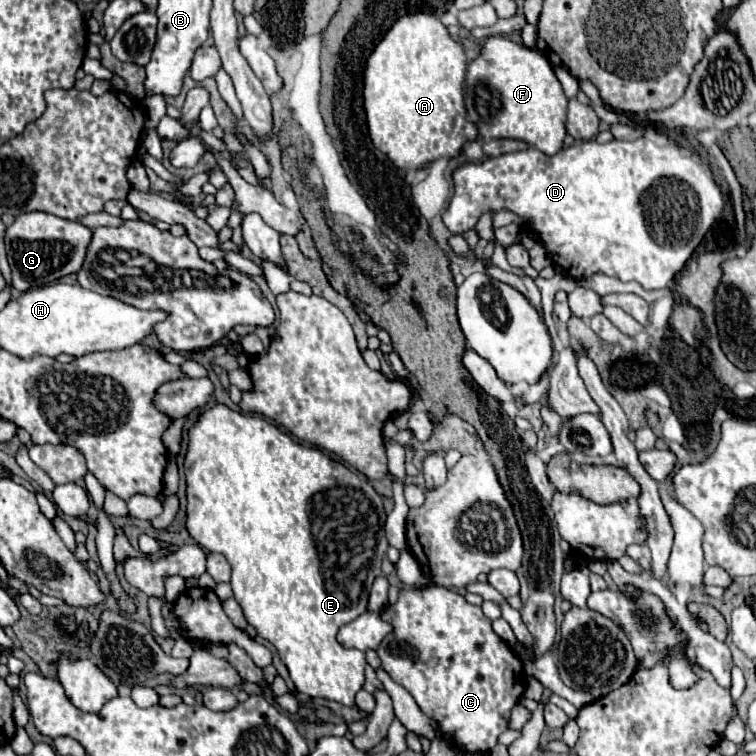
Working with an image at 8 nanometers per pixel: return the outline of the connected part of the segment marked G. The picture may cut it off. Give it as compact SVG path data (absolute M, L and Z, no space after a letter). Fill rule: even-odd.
M27 212L15 218L15 222L5 230L3 240L13 272L13 288L25 292L77 272L85 260L91 230L77 220L63 220L47 212Z

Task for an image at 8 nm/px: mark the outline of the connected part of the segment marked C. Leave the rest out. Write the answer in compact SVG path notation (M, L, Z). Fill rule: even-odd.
M441 586L403 588L403 590L399 592L397 602L395 602L393 606L387 606L387 610L381 612L381 618L393 626L393 632L383 638L383 642L381 642L381 646L379 646L379 650L377 650L377 654L379 654L379 658L381 658L381 664L383 664L381 668L383 668L397 684L401 684L403 688L409 690L409 694L415 698L415 702L419 704L419 708L421 708L427 716L431 716L433 720L439 722L439 726L441 726L441 730L443 730L443 736L445 736L451 744L455 744L455 746L459 746L459 748L463 748L463 750L467 750L467 752L481 752L481 754L483 754L483 752L491 750L491 748L497 744L497 736L507 730L507 716L509 716L509 710L517 704L519 696L521 696L523 690L525 690L525 672L523 672L523 664L521 664L519 656L517 656L517 654L511 654L509 644L503 642L499 636L495 636L495 632L493 632L493 628L491 628L491 620L481 612L481 606L473 606L473 604L469 604L461 594L451 592L451 590L447 590L447 588L441 588Z

